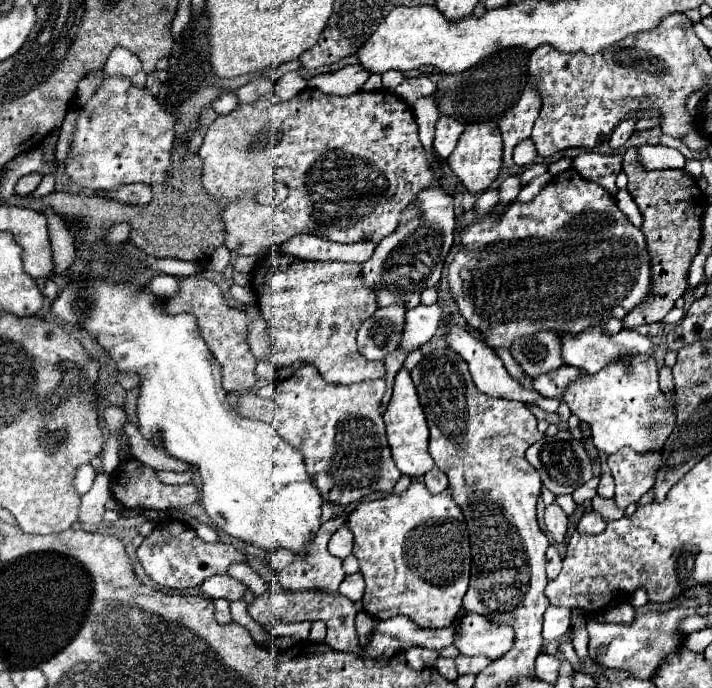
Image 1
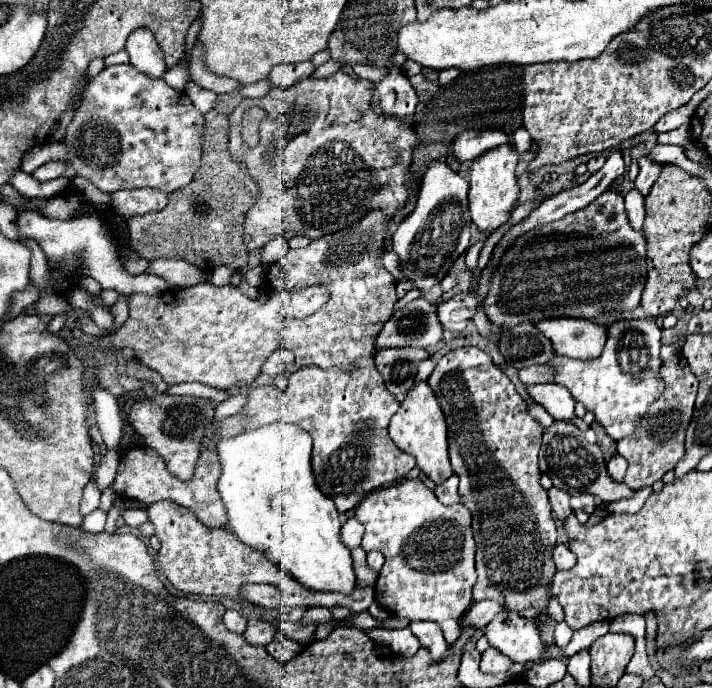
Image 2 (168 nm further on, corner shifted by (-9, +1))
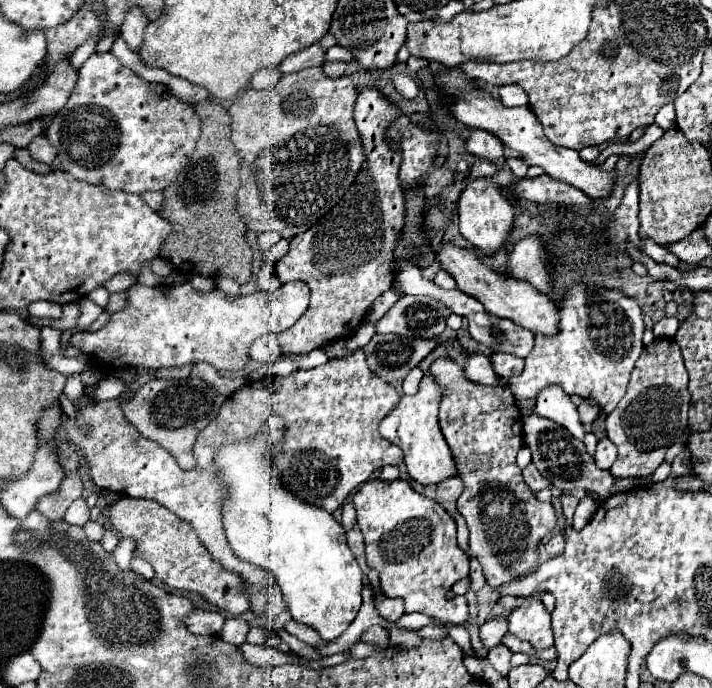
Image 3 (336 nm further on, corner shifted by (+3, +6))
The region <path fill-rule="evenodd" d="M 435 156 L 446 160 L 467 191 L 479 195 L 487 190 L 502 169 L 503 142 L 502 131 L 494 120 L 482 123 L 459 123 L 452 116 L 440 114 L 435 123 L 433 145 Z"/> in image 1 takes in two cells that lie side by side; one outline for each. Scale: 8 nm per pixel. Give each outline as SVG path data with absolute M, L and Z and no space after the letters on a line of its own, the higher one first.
M440 114L435 123L435 135L433 140L433 149L435 156L439 155L447 159L455 148L459 136L464 130L463 124L459 123L452 116Z
M486 120L482 123L464 123L463 127L464 130L462 130L453 152L445 160L467 191L479 195L487 190L491 182L503 171L502 131L494 120Z

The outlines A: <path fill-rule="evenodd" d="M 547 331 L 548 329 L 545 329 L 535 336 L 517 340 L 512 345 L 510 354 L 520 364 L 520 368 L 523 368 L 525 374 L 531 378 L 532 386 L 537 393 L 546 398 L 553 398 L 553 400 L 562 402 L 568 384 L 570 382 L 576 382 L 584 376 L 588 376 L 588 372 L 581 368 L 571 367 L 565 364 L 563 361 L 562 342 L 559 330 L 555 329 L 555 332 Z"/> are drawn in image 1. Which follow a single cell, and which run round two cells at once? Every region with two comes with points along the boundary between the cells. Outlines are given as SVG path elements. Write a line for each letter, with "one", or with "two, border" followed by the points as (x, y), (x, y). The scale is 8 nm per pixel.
A: two, border (565, 364), (548, 371), (531, 379)

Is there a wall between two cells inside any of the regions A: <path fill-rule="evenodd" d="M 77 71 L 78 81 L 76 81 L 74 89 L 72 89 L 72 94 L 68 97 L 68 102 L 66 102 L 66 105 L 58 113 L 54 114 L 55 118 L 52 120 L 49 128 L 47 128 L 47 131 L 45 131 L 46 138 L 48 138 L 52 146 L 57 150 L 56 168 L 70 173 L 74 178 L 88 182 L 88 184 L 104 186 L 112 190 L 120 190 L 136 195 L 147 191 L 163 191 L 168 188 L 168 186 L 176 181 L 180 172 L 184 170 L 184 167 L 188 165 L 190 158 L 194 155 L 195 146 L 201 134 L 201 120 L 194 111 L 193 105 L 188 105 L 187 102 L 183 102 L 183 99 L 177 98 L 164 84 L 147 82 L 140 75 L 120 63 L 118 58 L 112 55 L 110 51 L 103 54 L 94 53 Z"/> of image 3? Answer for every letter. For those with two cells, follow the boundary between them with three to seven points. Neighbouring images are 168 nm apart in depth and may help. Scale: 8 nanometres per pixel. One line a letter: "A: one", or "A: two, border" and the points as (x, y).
A: one

